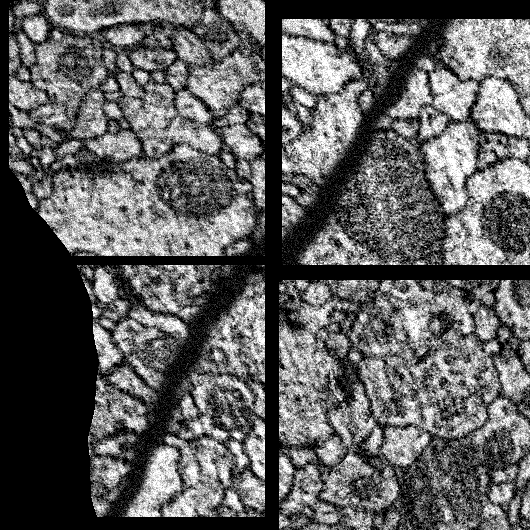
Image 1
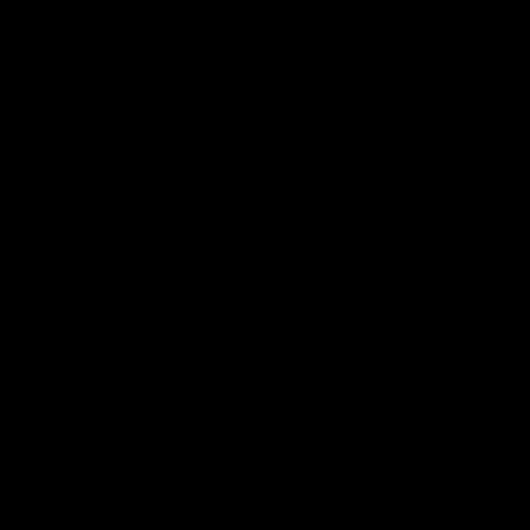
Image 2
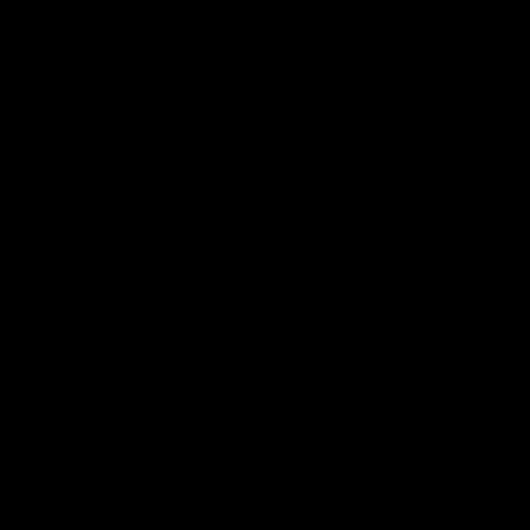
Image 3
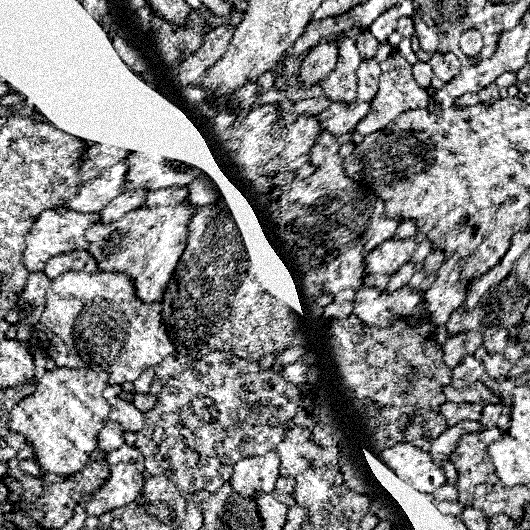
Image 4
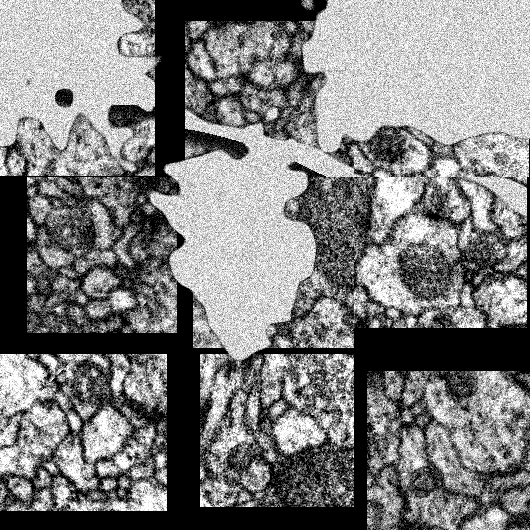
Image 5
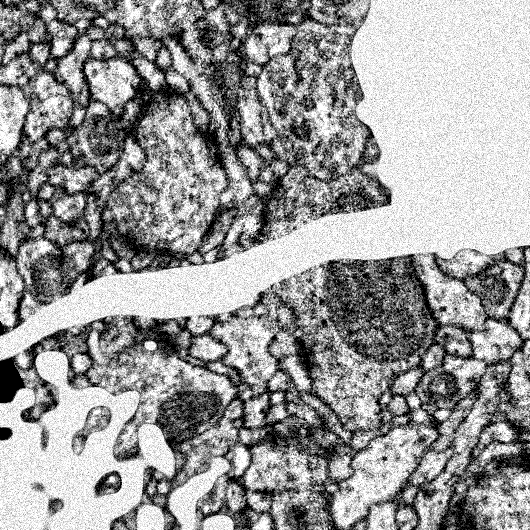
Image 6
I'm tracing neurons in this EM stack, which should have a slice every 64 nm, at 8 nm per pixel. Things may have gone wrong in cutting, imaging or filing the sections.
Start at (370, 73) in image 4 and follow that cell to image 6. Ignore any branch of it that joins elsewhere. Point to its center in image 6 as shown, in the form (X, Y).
(238, 458)

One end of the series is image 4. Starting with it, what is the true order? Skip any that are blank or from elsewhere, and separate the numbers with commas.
4, 1, 5, 6

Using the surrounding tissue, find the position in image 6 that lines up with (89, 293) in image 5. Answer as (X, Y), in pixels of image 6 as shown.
(55, 192)

